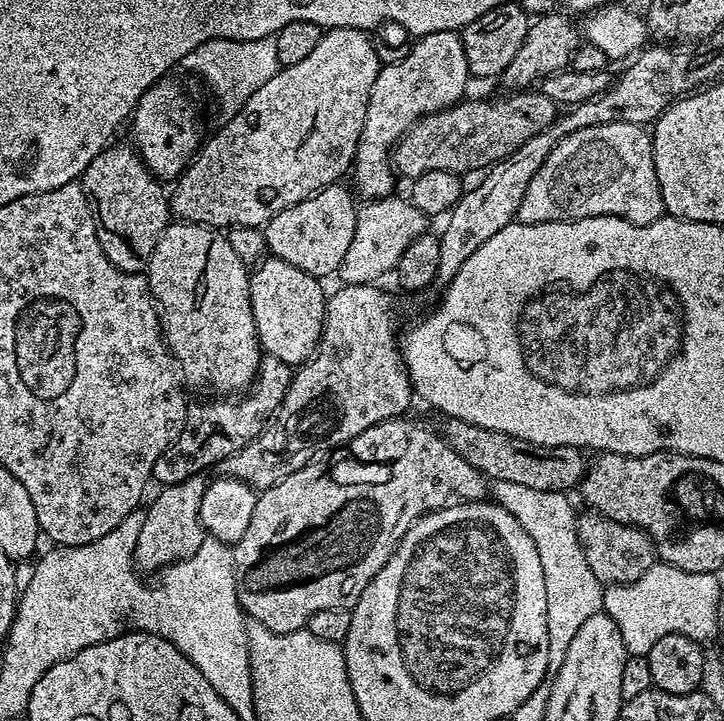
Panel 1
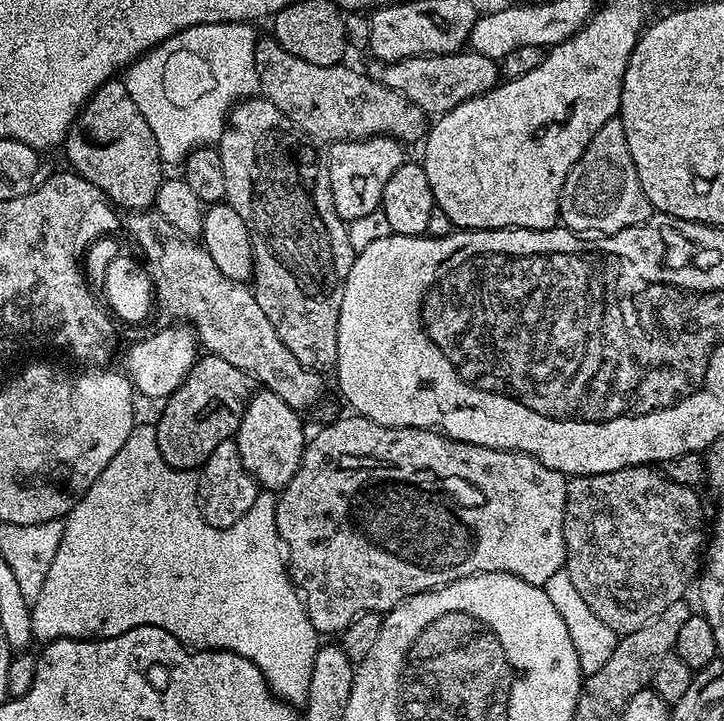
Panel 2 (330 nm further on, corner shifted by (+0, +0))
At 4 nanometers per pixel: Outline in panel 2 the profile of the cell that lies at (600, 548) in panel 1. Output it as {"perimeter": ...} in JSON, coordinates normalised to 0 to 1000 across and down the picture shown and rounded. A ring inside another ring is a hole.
{"perimeter":[[[876,644],[866,649],[855,649],[847,655],[833,655],[831,657],[814,655],[805,660],[789,662],[785,666],[782,702],[779,703],[779,788],[785,795],[787,807],[793,807],[798,824],[804,824],[809,840],[815,840],[815,846],[820,846],[820,852],[826,852],[829,861],[837,868],[843,868],[843,874],[848,874],[854,879],[881,874],[887,868],[892,868],[892,863],[898,863],[905,854],[914,852],[914,846],[920,846],[920,840],[946,831],[945,820],[949,818],[950,809],[954,804],[957,809],[963,803],[964,789],[970,782],[970,761],[975,755],[972,705],[967,700],[967,685],[963,678],[936,674],[936,669],[925,669],[917,662],[916,653],[888,644]]]}

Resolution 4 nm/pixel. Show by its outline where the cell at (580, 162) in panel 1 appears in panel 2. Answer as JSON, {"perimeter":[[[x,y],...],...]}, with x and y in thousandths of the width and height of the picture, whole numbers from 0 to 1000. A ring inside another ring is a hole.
{"perimeter":[[[855,164],[837,169],[815,202],[809,202],[804,219],[793,225],[787,241],[782,241],[773,270],[772,309],[797,325],[847,327],[849,322],[880,316],[902,298],[901,282],[881,252],[881,236],[876,236],[876,219],[870,219],[859,169]]]}

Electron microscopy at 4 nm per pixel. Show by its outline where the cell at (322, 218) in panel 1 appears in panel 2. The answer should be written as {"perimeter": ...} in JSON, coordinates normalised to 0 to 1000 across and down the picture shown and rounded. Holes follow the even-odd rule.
{"perimeter":[[[512,189],[510,194],[474,194],[465,200],[452,201],[450,226],[456,264],[461,269],[461,291],[477,308],[521,293],[533,252],[550,230],[561,226],[559,207],[554,196],[540,189]]]}

